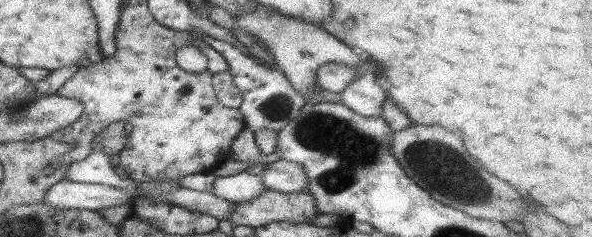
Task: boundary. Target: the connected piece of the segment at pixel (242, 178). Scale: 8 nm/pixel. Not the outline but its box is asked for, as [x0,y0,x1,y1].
[209,170,266,204]

